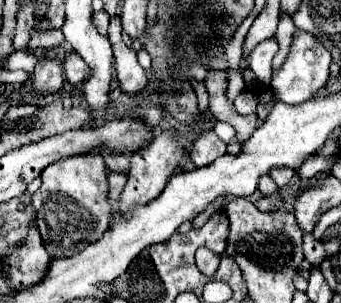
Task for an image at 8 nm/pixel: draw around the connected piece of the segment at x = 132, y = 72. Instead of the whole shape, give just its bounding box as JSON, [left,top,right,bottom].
[108,21,146,95]

